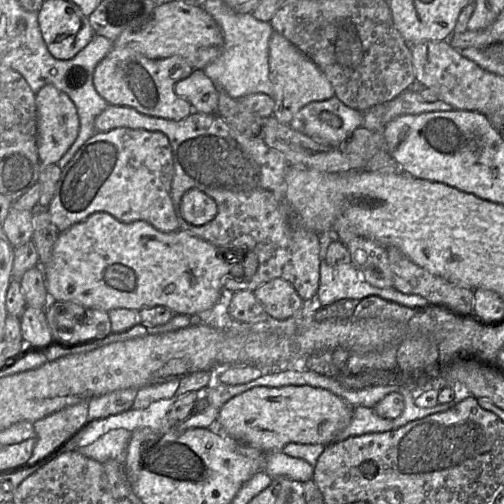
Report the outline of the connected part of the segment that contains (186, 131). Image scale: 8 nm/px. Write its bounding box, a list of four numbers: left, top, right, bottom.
[95,105,320,301]

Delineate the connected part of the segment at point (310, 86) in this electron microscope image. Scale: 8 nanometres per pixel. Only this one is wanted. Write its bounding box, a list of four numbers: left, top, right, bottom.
[269,31,335,124]

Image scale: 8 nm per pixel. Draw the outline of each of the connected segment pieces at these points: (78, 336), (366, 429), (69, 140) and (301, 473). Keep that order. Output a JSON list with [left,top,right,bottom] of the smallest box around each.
[[46,301,111,342],[335,406,393,443],[36,85,79,164],[265,451,314,483]]

